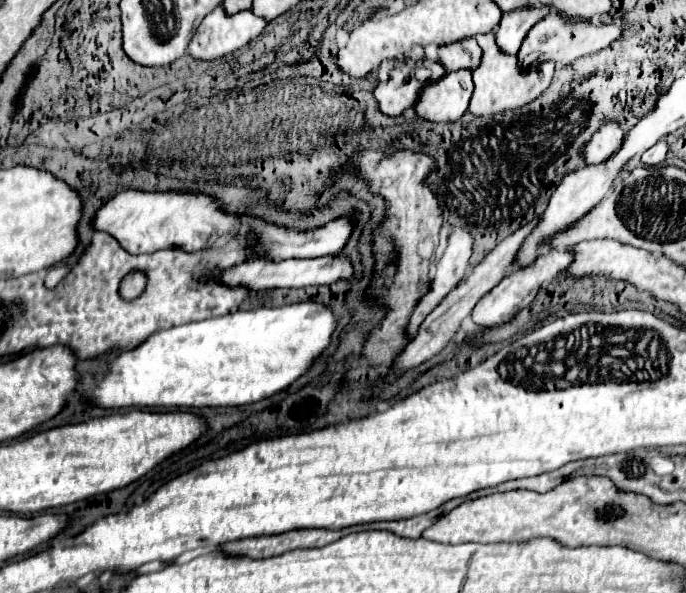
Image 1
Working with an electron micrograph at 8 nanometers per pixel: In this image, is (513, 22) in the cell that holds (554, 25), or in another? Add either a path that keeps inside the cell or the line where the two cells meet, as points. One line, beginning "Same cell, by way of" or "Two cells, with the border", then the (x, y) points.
Two cells, with the border (516, 54), (519, 52), (527, 33), (541, 19), (547, 17), (552, 8)

